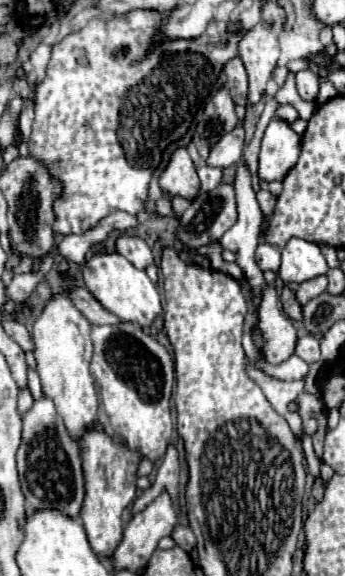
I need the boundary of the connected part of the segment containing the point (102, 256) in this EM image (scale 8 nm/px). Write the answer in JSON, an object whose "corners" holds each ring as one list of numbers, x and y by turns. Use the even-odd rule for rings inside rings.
{"corners":[[117,251,93,253,83,267,83,281,85,281,85,287,91,291,91,295,105,309,115,313,121,321,133,321,133,323,139,323,141,327,149,327,153,319,161,313,161,299,153,281,147,277,145,271,139,271,137,267,133,267]]}

